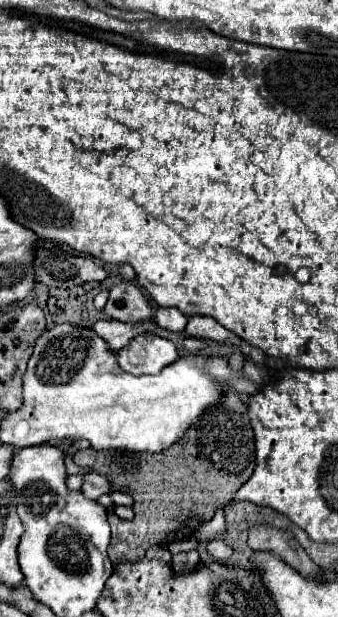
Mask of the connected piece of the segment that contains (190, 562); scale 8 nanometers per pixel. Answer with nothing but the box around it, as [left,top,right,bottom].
[173,550,199,574]

